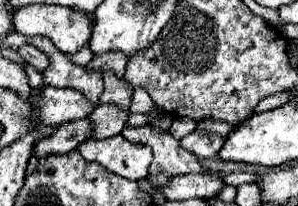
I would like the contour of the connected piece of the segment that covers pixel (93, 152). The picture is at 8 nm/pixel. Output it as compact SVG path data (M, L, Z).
M122 134L106 140L86 140L78 150L88 162L98 162L106 170L128 180L144 180L152 162L152 150L148 146L126 142Z

